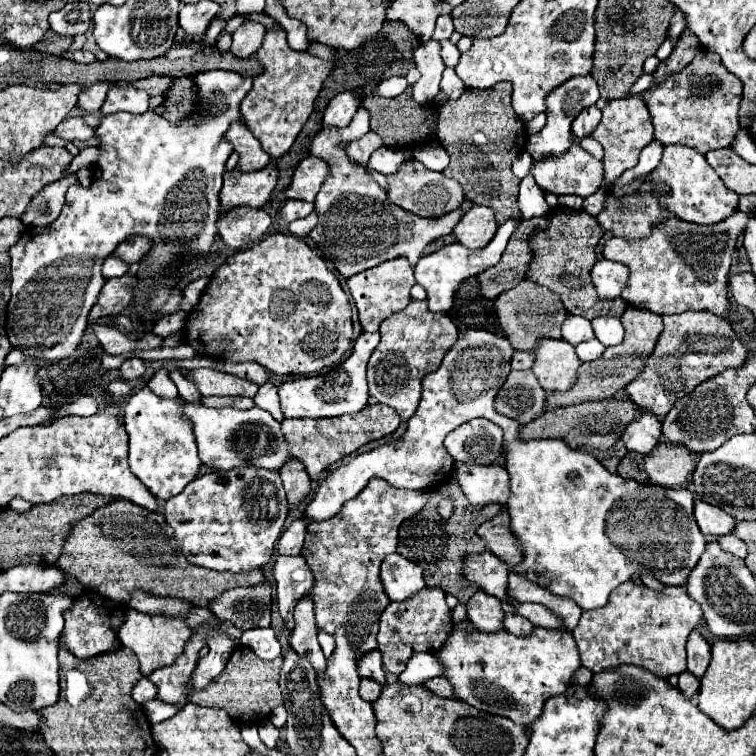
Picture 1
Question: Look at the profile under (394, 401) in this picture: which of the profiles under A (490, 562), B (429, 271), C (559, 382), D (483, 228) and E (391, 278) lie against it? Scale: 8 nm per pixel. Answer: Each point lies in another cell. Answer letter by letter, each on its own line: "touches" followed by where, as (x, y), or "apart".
A: apart
B: touches (434, 312)
C: apart
D: apart
E: touches (393, 313)

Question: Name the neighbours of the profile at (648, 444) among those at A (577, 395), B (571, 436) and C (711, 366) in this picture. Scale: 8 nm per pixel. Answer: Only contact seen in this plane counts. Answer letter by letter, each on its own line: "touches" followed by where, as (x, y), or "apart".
A: apart
B: touches (630, 424)
C: touches (650, 412)

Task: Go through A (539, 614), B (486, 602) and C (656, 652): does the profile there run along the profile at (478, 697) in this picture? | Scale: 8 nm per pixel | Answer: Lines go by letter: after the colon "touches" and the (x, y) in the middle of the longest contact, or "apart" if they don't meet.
A: touches (549, 627)
B: touches (485, 631)
C: touches (576, 647)

